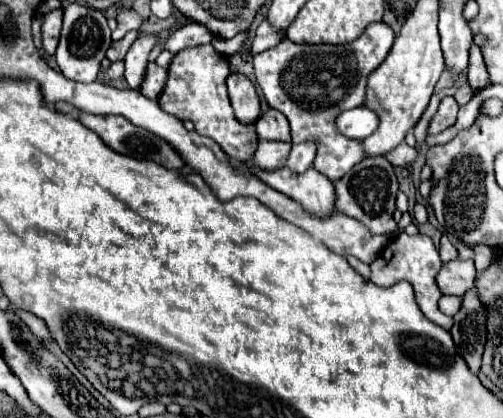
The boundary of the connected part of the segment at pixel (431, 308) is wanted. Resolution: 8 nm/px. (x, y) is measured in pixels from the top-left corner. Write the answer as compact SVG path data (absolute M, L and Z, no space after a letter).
M399 233L397 237L393 237L393 239L387 243L387 247L385 247L385 249L379 253L379 257L371 263L371 281L373 281L375 285L393 285L393 283L397 283L397 281L401 281L401 279L409 281L409 283L413 285L413 289L415 289L415 299L417 299L417 305L419 305L419 309L423 311L423 315L425 315L429 321L441 325L443 329L449 329L449 327L453 325L453 319L447 317L447 315L443 315L443 313L439 311L439 307L437 307L437 301L439 301L439 297L443 295L441 289L439 289L437 283L435 283L435 277L437 277L437 273L441 271L441 265L443 265L443 261L441 261L439 251L437 251L437 247L433 245L433 239L431 239L431 237L421 235L421 233L417 233L417 235Z

